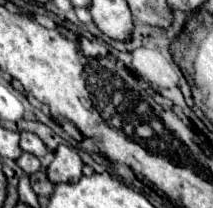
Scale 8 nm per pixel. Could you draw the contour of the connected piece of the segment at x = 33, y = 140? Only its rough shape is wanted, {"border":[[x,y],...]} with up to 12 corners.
{"border":[[20,133],[20,147],[36,157],[48,153],[36,133]]}

